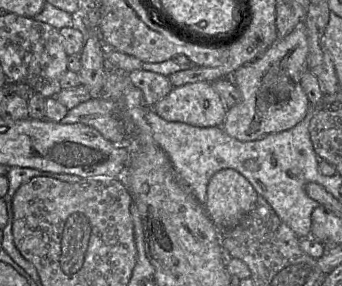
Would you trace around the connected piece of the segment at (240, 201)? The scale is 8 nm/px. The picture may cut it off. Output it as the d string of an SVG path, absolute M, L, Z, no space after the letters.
M224 168L211 177L204 208L221 238L222 232L232 229L256 207L257 200L257 192L242 174Z

